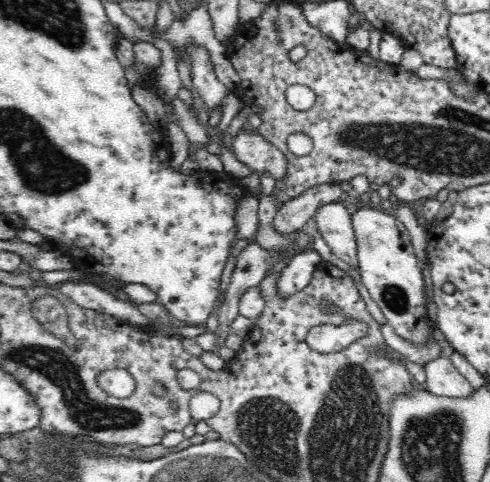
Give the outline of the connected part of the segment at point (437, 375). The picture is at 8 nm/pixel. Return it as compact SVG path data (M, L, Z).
M434 327L433 335L439 342L443 353L440 358L427 362L424 366L426 373L425 388L432 394L450 398L466 398L473 388L468 380L452 365L450 355L453 349L440 330Z

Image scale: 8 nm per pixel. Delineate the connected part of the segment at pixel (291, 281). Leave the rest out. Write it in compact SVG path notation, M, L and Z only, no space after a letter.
M314 250L293 255L287 266L280 272L277 281L278 297L285 299L310 283L313 273L323 259Z

